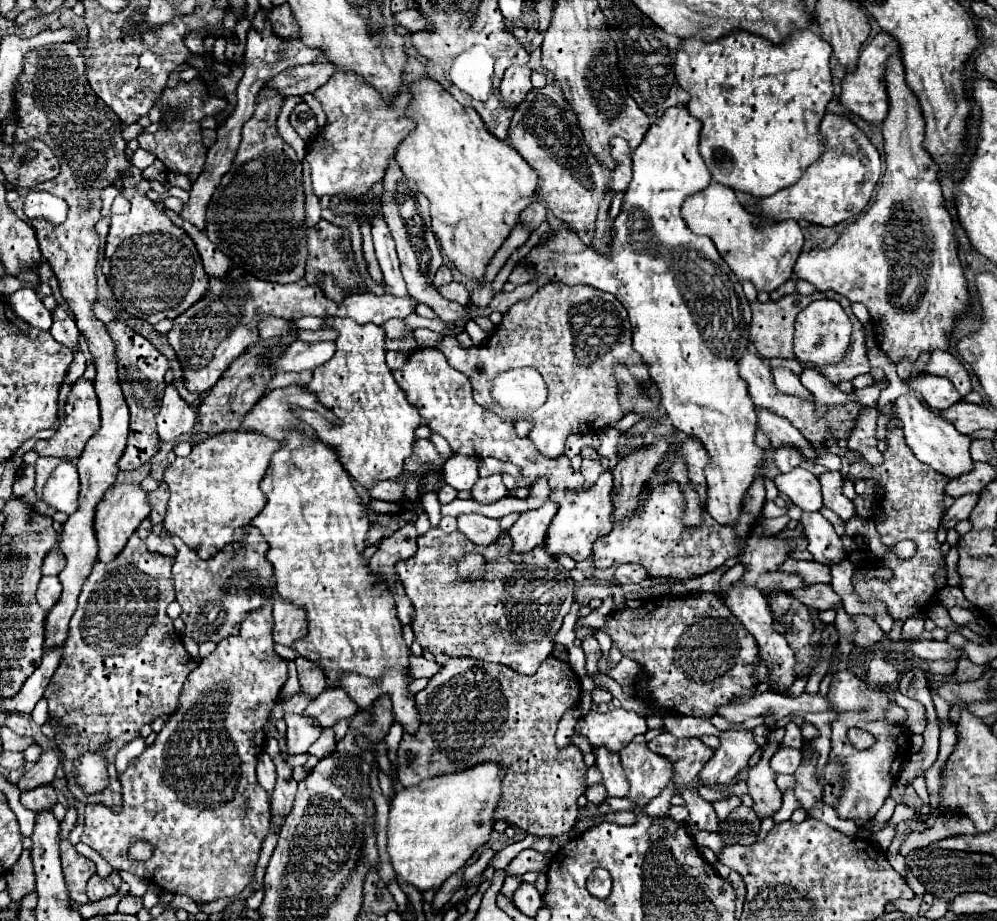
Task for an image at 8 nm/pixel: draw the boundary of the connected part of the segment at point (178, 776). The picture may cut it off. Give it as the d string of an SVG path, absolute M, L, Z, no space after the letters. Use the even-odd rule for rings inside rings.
M270 589L270 593L266 595L264 605L246 615L246 619L240 625L240 633L236 637L228 637L228 639L220 641L218 647L214 649L214 653L210 653L206 659L202 659L202 663L188 675L188 681L182 687L178 711L170 717L170 721L158 733L156 741L144 749L144 753L136 759L136 763L128 765L128 769L118 775L118 781L122 785L122 807L120 807L120 811L114 813L110 807L106 807L102 803L86 805L86 821L84 821L86 829L82 833L82 843L90 845L94 851L98 851L114 869L118 869L118 871L126 869L126 871L130 871L130 873L134 873L138 877L144 877L148 881L156 881L156 885L162 887L164 891L168 891L172 895L186 895L196 903L212 903L214 899L234 897L236 893L240 893L250 881L250 875L252 875L252 871L256 867L256 861L258 861L262 841L264 841L264 837L268 833L268 829L262 829L262 787L256 781L256 759L258 759L258 753L262 751L262 745L266 741L262 729L264 729L264 725L268 721L268 715L270 715L272 707L278 701L280 689L284 687L284 683L288 679L286 663L274 653L274 641L272 641L272 603L274 603L274 595L276 595L276 589ZM138 837L144 839L144 841L150 841L154 845L152 861L150 859L148 861L132 861L132 859L128 859L128 855L126 855L128 845Z

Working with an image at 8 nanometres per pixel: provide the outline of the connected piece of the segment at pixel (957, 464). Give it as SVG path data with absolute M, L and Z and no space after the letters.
M912 393L900 395L892 405L890 405L890 415L894 415L904 429L904 439L906 445L912 449L912 453L932 469L944 473L946 477L954 479L962 473L968 473L972 469L972 457L968 453L970 447L970 437L962 435L954 429L952 423L948 423L940 413L928 409L920 399L916 399Z

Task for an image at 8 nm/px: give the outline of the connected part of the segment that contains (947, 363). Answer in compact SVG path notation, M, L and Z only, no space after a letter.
M936 349L936 351L930 355L930 361L926 363L926 369L924 369L924 371L930 373L930 375L940 375L940 377L950 379L962 397L972 391L968 371L966 371L966 369L962 367L962 363L960 363L954 355L950 355L948 351Z

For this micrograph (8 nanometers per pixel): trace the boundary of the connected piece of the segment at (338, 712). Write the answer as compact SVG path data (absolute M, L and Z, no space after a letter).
M336 687L336 689L326 689L324 693L320 693L306 707L304 713L312 713L312 717L316 717L316 721L326 729L340 719L352 717L356 711L358 711L358 705L348 697L344 689Z

